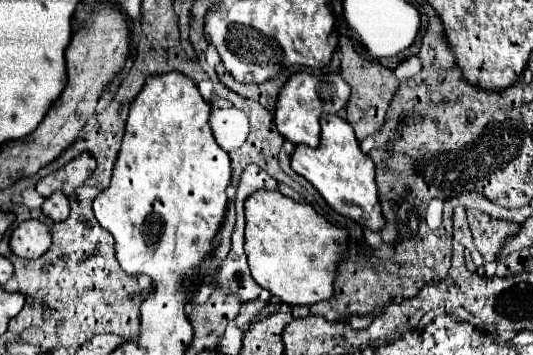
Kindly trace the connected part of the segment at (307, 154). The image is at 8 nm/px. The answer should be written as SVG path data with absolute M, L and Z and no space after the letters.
M339 115L321 117L321 145L317 149L297 145L295 153L291 155L291 167L321 193L335 213L353 219L369 231L381 231L385 227L375 183L375 163L359 149L351 125Z

